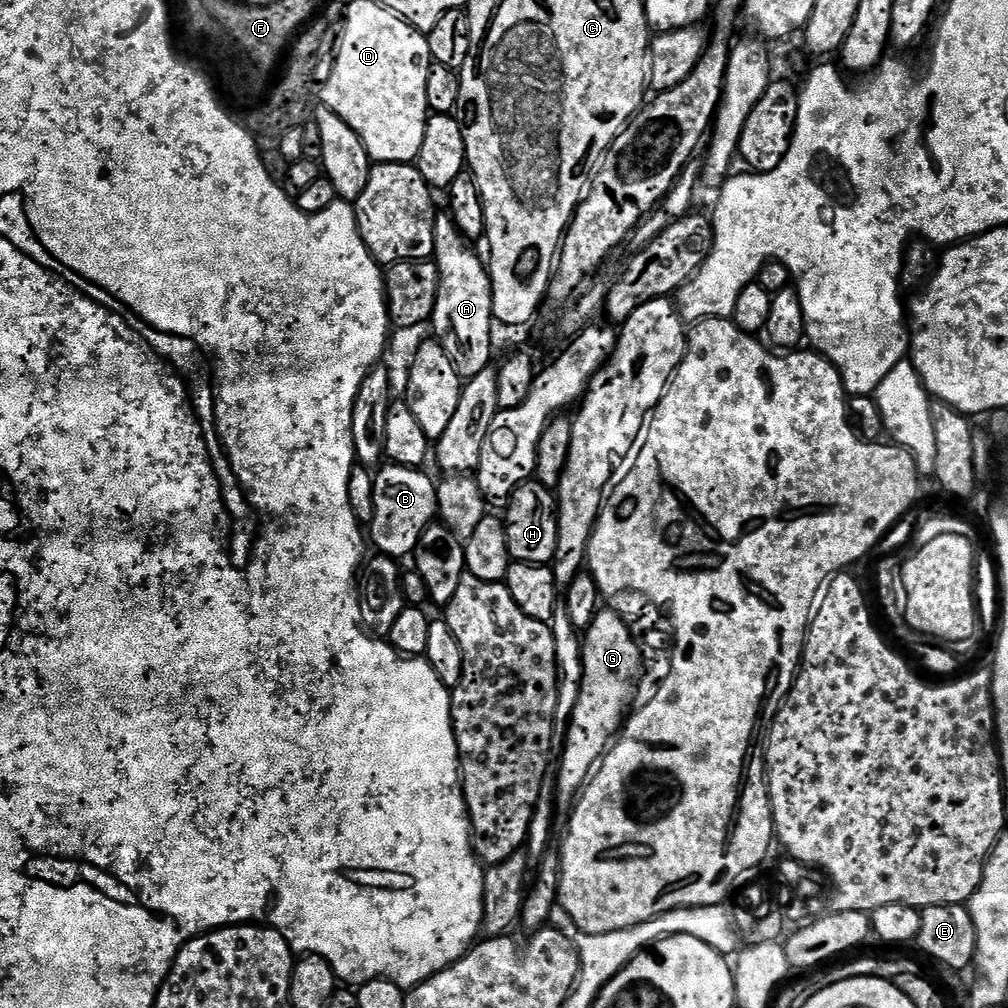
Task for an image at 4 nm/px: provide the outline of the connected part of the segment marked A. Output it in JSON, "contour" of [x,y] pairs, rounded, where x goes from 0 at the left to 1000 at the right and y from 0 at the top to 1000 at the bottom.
{"contour":[[[437,212],[431,224],[431,257],[437,273],[435,300],[427,318],[432,336],[450,359],[454,371],[461,378],[468,377],[488,358],[488,278],[484,275],[481,259],[471,250],[469,243],[460,237],[447,213]]]}

